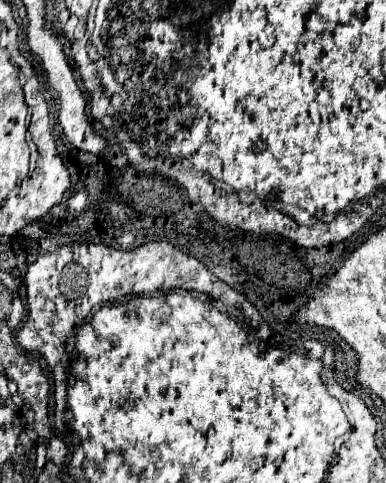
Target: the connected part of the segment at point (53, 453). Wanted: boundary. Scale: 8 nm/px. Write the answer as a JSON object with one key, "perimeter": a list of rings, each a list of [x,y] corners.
{"perimeter":[[[50,434],[46,440],[46,446],[48,446],[48,462],[64,462],[66,460],[68,448],[60,438]]]}

